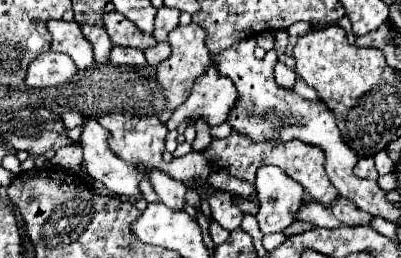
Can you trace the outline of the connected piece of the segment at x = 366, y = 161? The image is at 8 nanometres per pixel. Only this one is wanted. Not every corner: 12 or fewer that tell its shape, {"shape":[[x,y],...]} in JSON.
{"shape":[[362,157],[354,173],[374,181],[379,177],[374,159]]}

